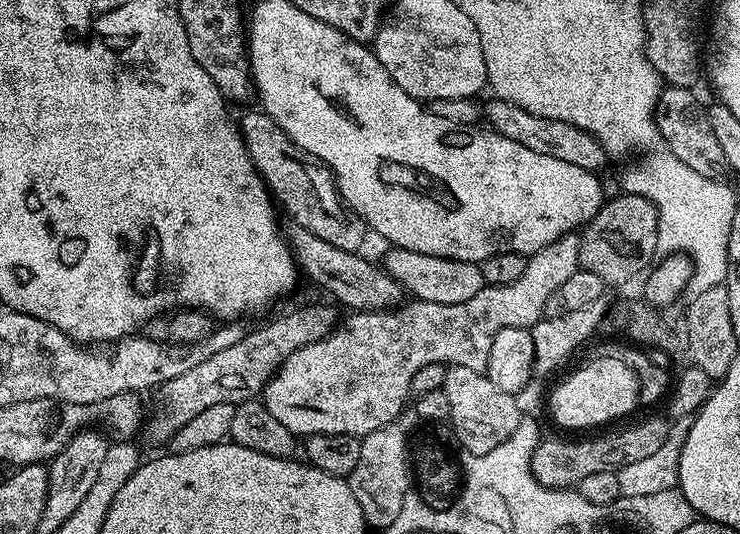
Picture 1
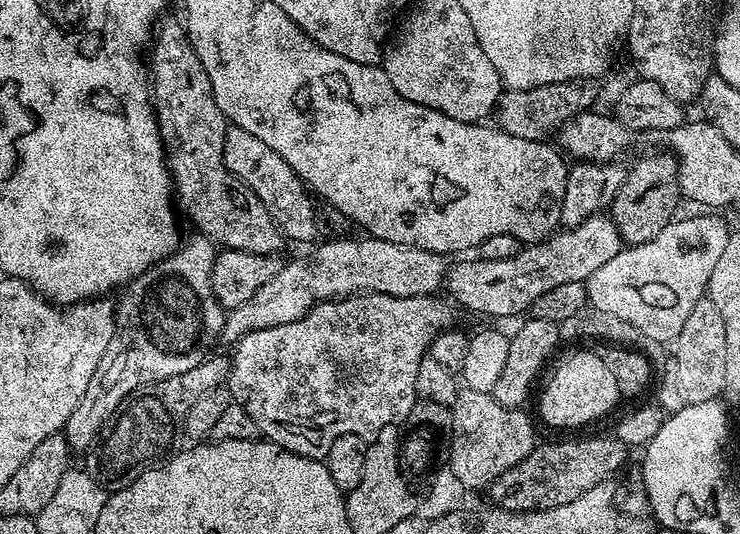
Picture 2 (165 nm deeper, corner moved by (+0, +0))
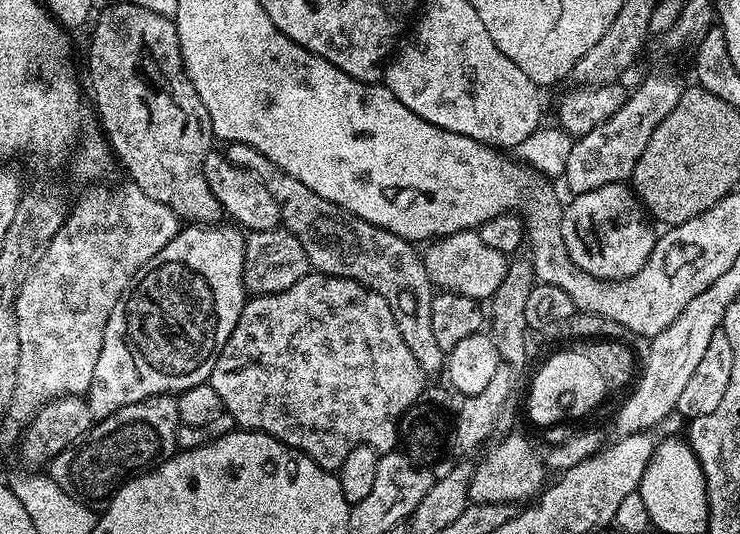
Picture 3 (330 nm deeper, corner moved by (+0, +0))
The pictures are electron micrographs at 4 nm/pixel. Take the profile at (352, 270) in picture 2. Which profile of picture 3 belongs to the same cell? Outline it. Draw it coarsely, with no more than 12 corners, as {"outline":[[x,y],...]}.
{"outline":[[476,230],[441,236],[423,249],[441,292],[488,302],[509,257]]}

